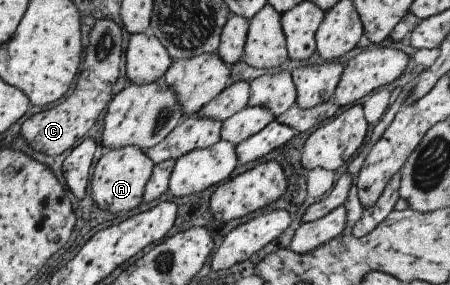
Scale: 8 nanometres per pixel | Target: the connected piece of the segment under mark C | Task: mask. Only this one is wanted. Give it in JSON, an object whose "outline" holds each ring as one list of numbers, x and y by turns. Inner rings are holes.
{"outline":[[101,20,93,26,89,34,89,46,86,48,77,84,73,92,65,98,65,102,32,115,21,126,21,136,38,153,59,156,65,150,76,147,83,140,83,136,95,126,99,114,106,109,119,88,129,85,129,80,125,80,125,68,121,68,125,56,123,30,113,20]]}

